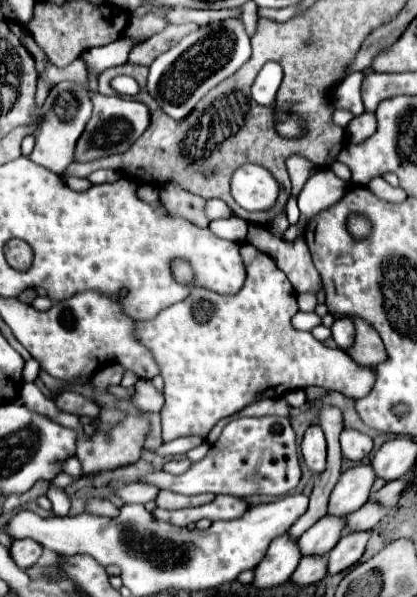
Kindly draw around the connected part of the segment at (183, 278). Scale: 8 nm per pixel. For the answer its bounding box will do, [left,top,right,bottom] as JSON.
[173,261,193,283]

